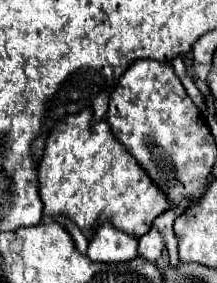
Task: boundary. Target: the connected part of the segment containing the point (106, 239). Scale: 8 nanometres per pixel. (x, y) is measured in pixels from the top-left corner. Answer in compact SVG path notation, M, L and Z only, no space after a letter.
M103 222L89 240L87 256L93 262L127 262L137 256L137 244L135 236L115 228L111 222Z

